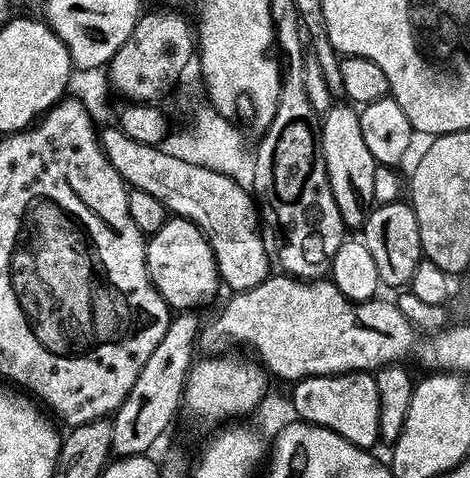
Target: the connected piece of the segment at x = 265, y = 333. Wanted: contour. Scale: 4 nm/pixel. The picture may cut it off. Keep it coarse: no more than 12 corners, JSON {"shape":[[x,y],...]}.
{"shape":[[269,277],[203,327],[289,384],[407,363],[399,305]]}

